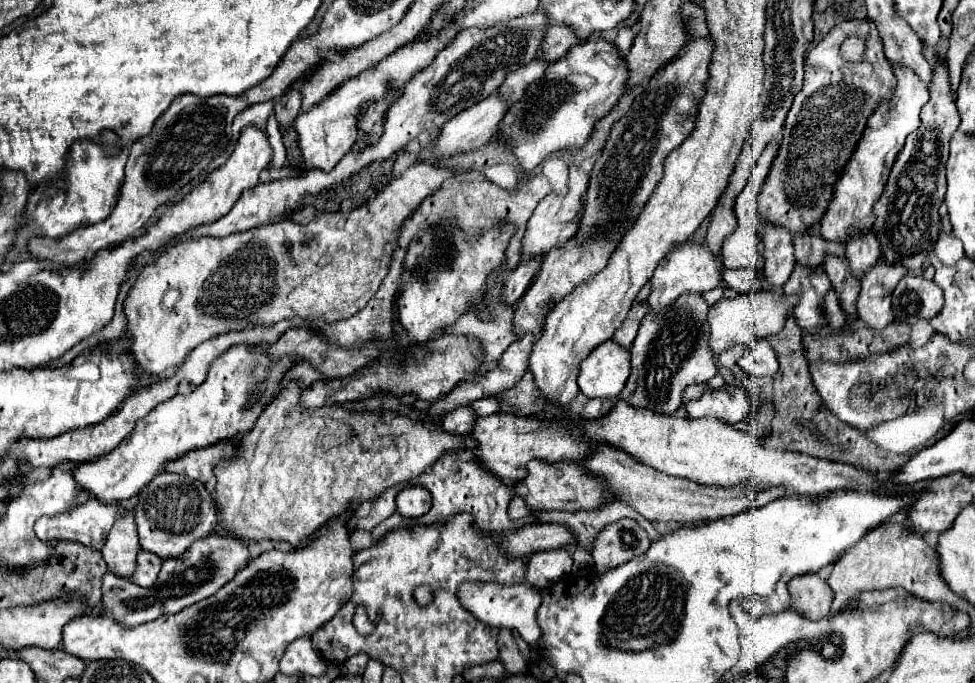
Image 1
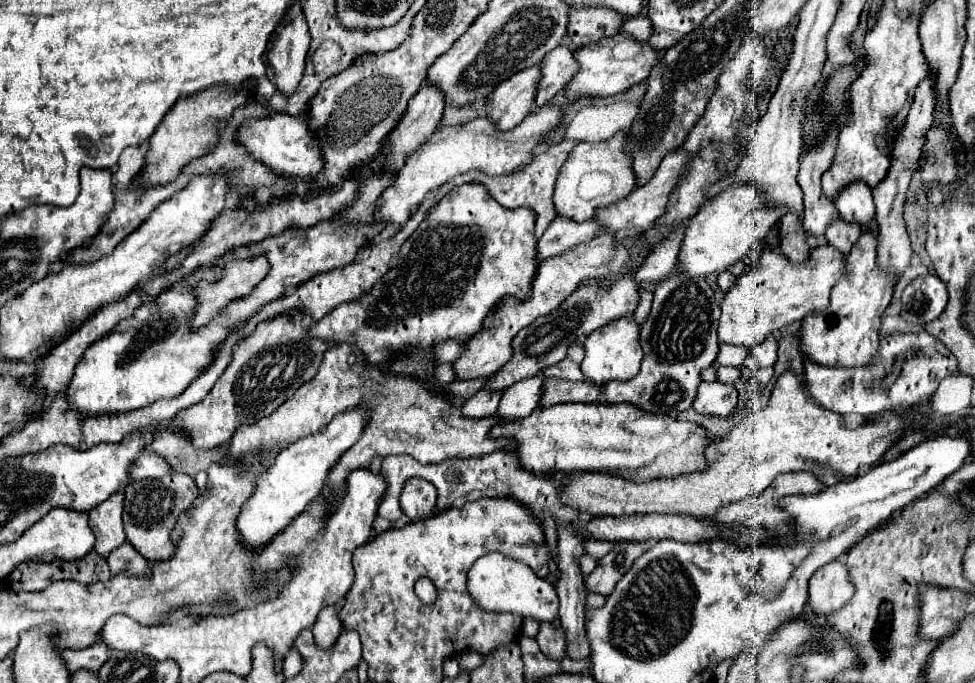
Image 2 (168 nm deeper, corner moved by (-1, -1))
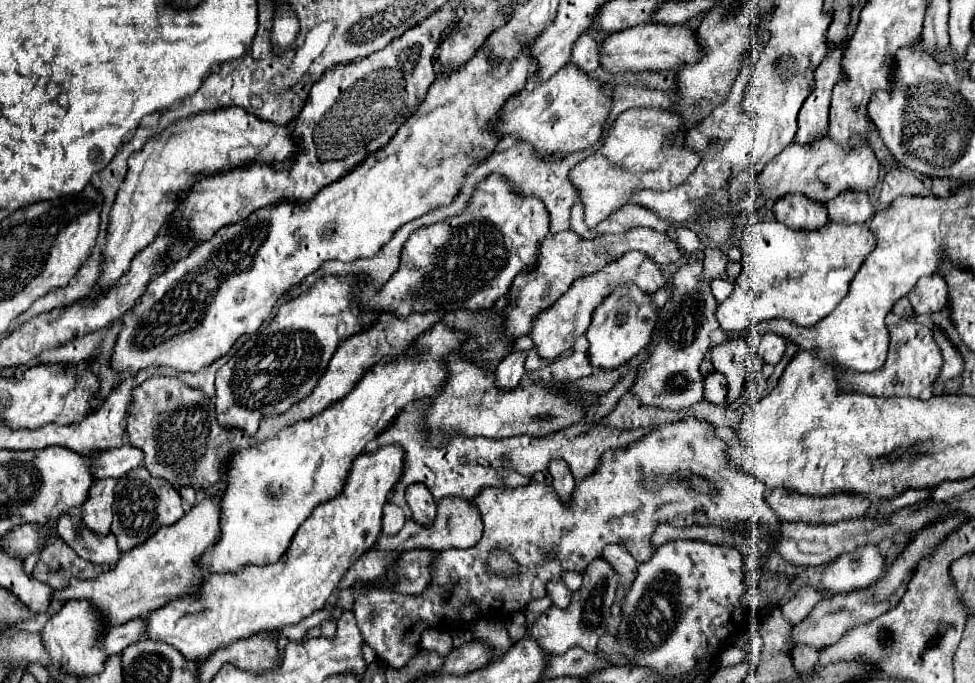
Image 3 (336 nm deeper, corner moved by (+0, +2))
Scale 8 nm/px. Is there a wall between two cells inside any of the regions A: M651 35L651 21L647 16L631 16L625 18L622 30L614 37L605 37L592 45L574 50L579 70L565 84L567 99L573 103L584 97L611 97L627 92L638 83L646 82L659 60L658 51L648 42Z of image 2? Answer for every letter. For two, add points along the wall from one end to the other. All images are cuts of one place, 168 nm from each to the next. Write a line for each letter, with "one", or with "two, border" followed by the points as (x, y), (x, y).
A: two, border (621, 32), (628, 33), (636, 40), (647, 42)

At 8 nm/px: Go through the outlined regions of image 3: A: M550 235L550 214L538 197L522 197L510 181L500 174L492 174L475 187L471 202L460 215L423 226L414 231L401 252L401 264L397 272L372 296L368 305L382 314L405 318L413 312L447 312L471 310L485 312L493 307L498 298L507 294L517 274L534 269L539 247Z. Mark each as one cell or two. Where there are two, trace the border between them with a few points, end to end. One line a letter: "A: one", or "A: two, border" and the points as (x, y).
A: one

